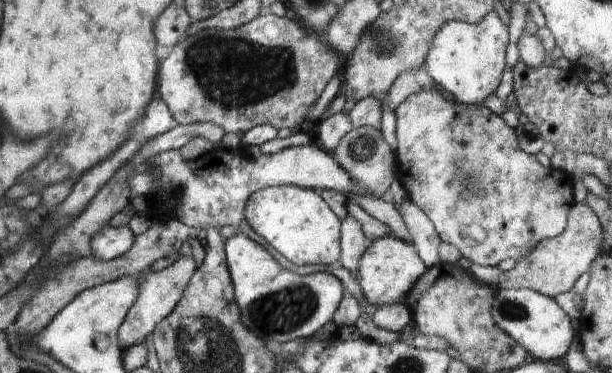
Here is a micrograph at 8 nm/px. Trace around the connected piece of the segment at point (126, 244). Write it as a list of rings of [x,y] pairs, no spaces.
[[[106,226],[100,229],[91,238],[90,246],[92,257],[106,262],[110,259],[123,256],[125,252],[130,250],[132,243],[135,241],[134,235],[134,232],[129,226]]]

